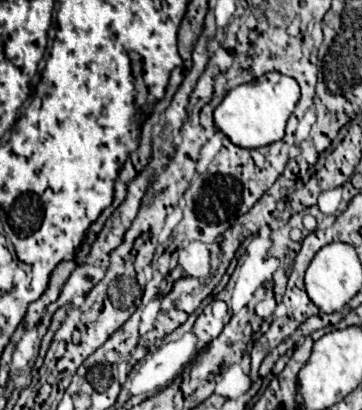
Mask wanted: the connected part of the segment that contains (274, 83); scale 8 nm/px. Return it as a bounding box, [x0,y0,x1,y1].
[214,72,300,148]

